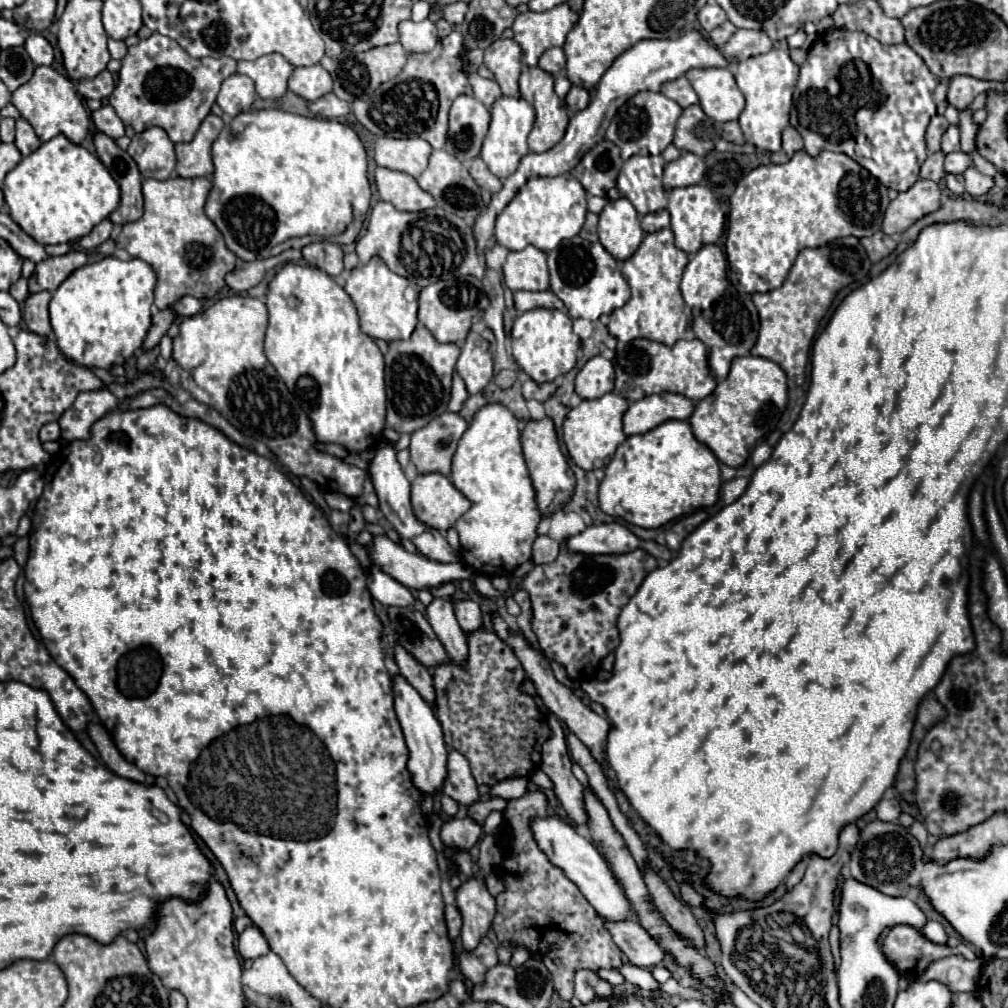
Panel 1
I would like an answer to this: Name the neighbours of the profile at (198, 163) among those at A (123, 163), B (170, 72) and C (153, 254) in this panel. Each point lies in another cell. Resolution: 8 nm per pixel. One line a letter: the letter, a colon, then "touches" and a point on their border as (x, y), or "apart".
A: apart
B: touches (195, 133)
C: touches (191, 177)

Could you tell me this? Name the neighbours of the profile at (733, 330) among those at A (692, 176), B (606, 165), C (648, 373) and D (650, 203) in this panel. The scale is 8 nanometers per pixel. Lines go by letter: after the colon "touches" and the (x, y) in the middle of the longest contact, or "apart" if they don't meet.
A: apart
B: apart
C: touches (707, 356)
D: apart

